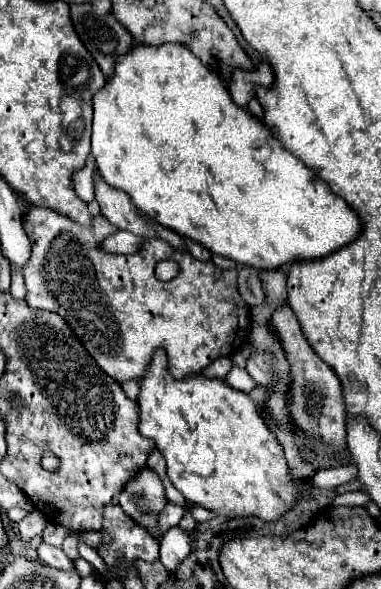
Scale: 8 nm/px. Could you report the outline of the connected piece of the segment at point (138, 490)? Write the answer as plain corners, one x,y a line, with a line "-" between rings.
143,466
123,488
119,506
129,514
141,528
145,528
155,540
163,538
159,532
159,512
167,506
163,484
149,466

